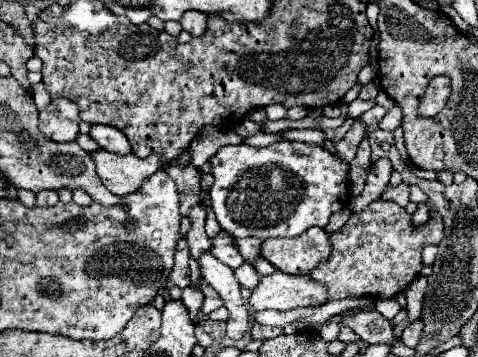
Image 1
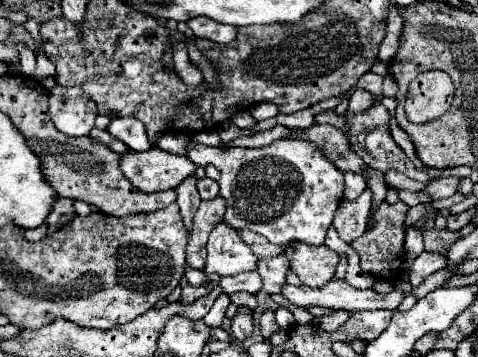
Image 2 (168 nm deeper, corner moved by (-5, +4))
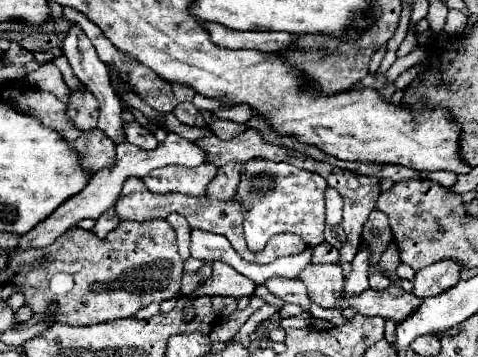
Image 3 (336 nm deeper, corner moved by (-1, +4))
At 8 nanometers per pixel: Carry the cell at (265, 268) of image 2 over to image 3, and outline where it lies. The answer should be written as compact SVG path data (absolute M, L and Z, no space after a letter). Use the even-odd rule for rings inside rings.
M271 277L269 281L265 281L265 287L281 297L285 303L297 303L301 305L305 311L309 311L309 295L307 295L307 289L305 285L299 281L299 279L287 279L287 277Z

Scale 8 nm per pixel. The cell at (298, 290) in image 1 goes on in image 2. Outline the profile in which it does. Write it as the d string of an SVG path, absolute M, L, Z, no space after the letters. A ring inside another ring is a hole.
M333 279L325 289L309 289L309 287L293 287L285 285L283 295L299 307L319 305L327 309L345 309L349 313L365 311L365 309L391 309L395 311L403 301L405 293L399 287L393 287L389 293L377 293L373 289L355 289L345 281Z

